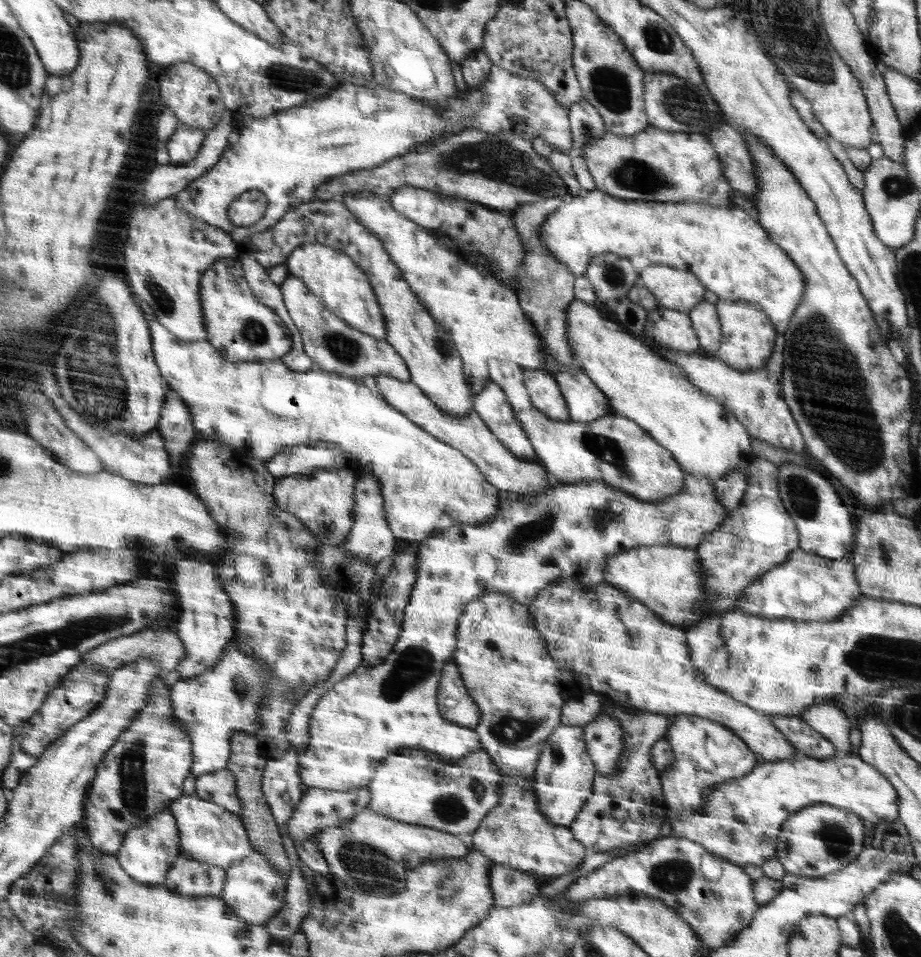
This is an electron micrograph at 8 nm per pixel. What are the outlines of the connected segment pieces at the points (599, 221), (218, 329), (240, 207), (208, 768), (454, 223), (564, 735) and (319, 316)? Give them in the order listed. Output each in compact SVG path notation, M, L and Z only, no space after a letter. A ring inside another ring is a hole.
M596 188L567 199L563 207L543 224L542 241L543 246L555 254L559 262L566 263L576 277L584 275L587 266L599 254L616 253L628 258L637 254L650 259L652 264L660 263L691 271L719 299L748 301L760 305L775 325L775 330L780 331L781 335L787 331L795 310L799 308L803 293L806 292L807 280L787 251L763 230L759 221L746 214L742 208L714 207L702 202L632 201L613 197Z
M224 257L203 273L202 307L206 341L220 352L225 359L233 363L254 361L276 361L286 356L292 349L291 332L285 322L265 304L262 304L246 284L240 260ZM230 274L240 274L240 288L224 288L224 280Z
M258 189L244 193L230 208L231 222L239 226L250 226L264 217L268 200L266 195Z
M232 640L212 670L192 679L182 679L173 687L174 715L186 727L187 734L191 737L194 760L190 773L196 777L227 768L232 750L232 736L236 733L244 731L253 736L263 728L261 706L264 701L270 701L272 691L268 691L268 688L276 682L276 675L266 662L247 654L240 646L242 643Z
M407 186L394 192L391 206L399 214L406 215L412 222L419 223L432 234L433 230L443 232L458 246L465 248L471 254L479 253L491 266L491 274L504 286L514 289L516 293L517 276L525 259L524 247L519 231L510 213L493 210L480 203L462 200L462 197L451 197L442 193L434 194L431 190Z
M561 723L548 738L535 768L534 785L542 813L552 823L569 828L579 816L587 798L591 797L596 773L594 760L587 750L583 727Z
M289 274L279 287L287 311L303 339L303 350L312 359L312 370L337 372L358 382L364 382L366 385L374 382L370 378L386 374L404 381L410 380L409 366L386 339L364 334L363 331L356 330L345 319L328 310L319 295L312 294L301 278Z

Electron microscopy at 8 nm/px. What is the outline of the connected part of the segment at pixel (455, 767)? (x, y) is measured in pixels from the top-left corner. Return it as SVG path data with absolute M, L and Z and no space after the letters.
M405 746L388 756L376 769L375 777L368 785L371 790L371 802L367 807L376 811L376 814L383 814L410 825L428 826L450 834L472 834L479 829L484 817L499 805L502 797L499 793L499 789L502 788L501 779L494 759L483 748L458 761L450 761L436 753Z

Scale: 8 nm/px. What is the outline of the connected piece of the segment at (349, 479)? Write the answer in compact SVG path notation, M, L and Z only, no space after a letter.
M351 467L344 469L316 469L311 473L293 474L291 477L275 479L275 501L284 511L300 519L303 525L311 529L311 533L326 545L344 545L355 524L355 482L358 475Z

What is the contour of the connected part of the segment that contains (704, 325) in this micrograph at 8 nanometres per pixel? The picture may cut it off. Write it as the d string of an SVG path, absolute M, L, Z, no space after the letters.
M707 301L699 302L688 314L690 314L701 344L698 353L703 355L718 353L722 333L715 305Z

